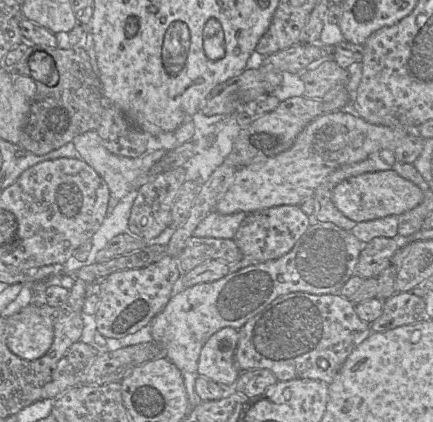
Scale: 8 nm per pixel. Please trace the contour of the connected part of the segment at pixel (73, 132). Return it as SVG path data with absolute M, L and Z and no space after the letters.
M36 45L36 46L41 46L39 51L46 52L46 54L49 54L54 59L55 66L56 66L57 71L59 73L59 81L54 86L47 86L44 83L36 82L36 85L37 85L36 92L30 102L29 113L28 113L26 122L23 126L19 143L17 145L21 146L24 150L31 152L35 155L44 155L44 154L47 154L53 150L56 150L56 149L62 147L63 145L65 145L67 143L72 142L72 140L80 134L83 134L83 133L90 131L90 130L96 130L101 122L105 98L103 96L102 86L101 86L101 82L99 80L99 77L93 72L89 55L87 54L87 52L85 51L85 49L83 47L78 46L78 47L71 47L70 49L61 49L59 47L49 47L47 45Z

